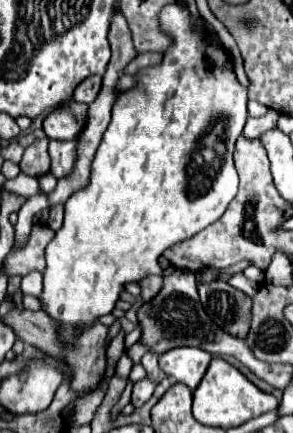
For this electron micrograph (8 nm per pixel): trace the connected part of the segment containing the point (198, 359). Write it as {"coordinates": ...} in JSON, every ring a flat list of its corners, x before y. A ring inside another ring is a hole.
{"coordinates":[[177,347,175,351,167,351,159,357,159,367,165,371,165,375,175,377,179,383,185,383,191,391,195,391,211,359,213,357,207,355,207,351,197,347]]}

